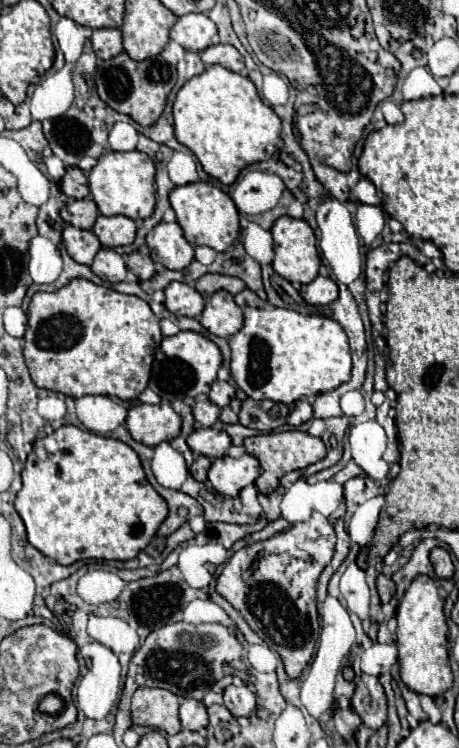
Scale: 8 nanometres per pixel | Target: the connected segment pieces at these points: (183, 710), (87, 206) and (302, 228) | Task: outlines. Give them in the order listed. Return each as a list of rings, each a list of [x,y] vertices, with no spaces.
[[[186,698],[180,704],[180,722],[182,728],[186,730],[200,730],[208,726],[208,714],[206,714],[206,706],[198,700]]]
[[[90,198],[70,200],[66,204],[66,222],[76,228],[90,230],[94,226],[96,218],[98,218],[98,206]]]
[[[282,216],[274,222],[270,232],[274,236],[274,252],[276,252],[276,258],[272,262],[274,270],[288,282],[298,282],[298,284],[312,282],[320,270],[320,254],[316,250],[316,236],[310,224],[306,220],[294,220],[290,216]]]

